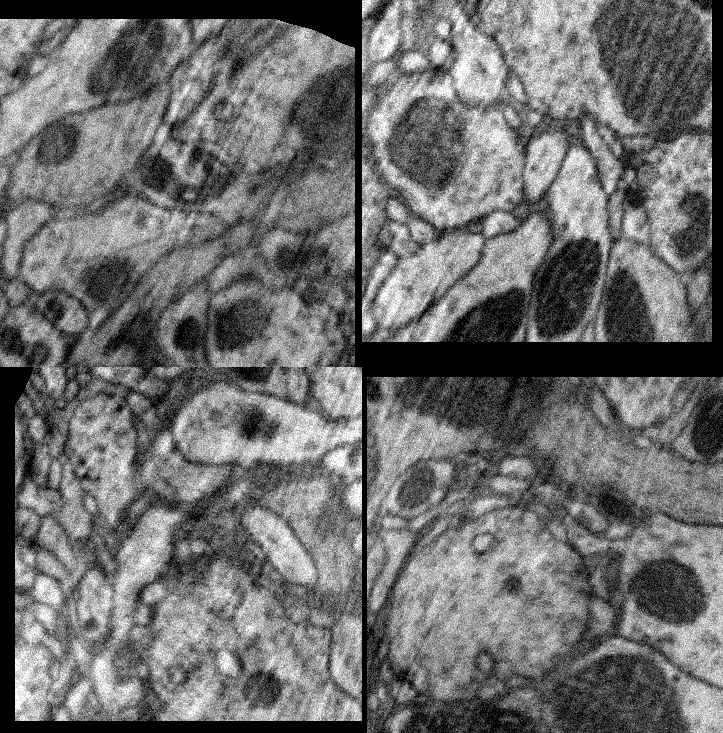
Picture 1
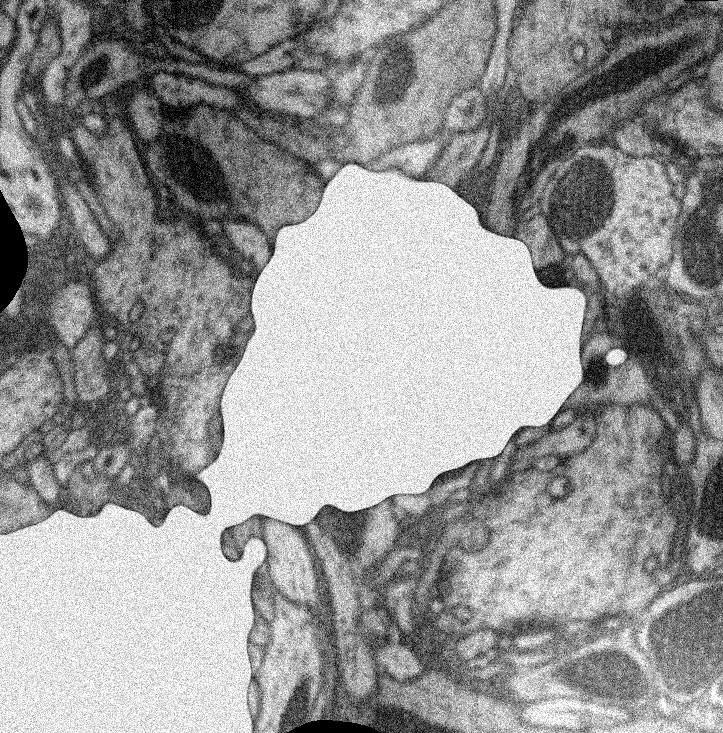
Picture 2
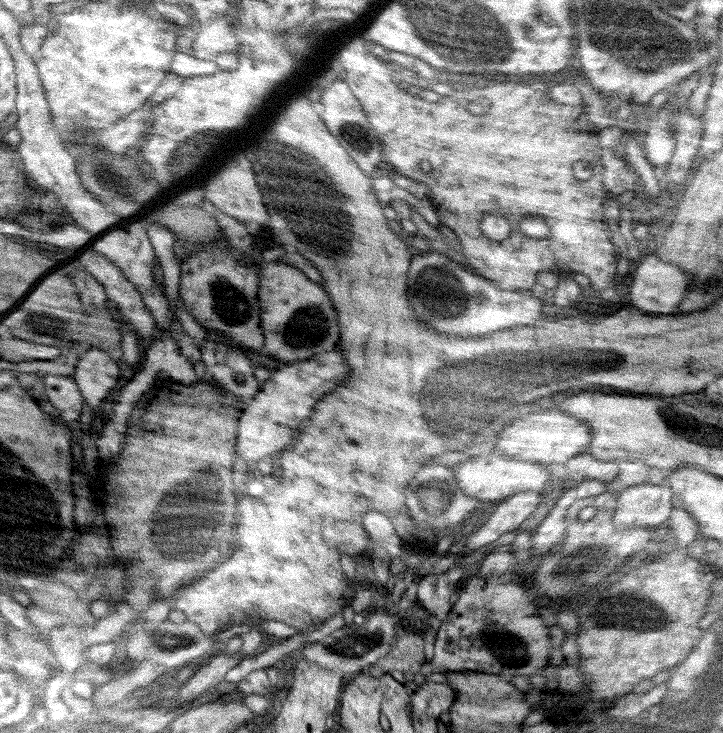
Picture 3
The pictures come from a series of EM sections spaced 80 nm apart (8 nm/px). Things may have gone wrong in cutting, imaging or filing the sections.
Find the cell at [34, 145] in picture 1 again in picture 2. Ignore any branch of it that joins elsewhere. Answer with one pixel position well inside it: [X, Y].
[416, 76]

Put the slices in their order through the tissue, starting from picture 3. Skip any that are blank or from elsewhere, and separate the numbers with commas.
3, 2, 1

